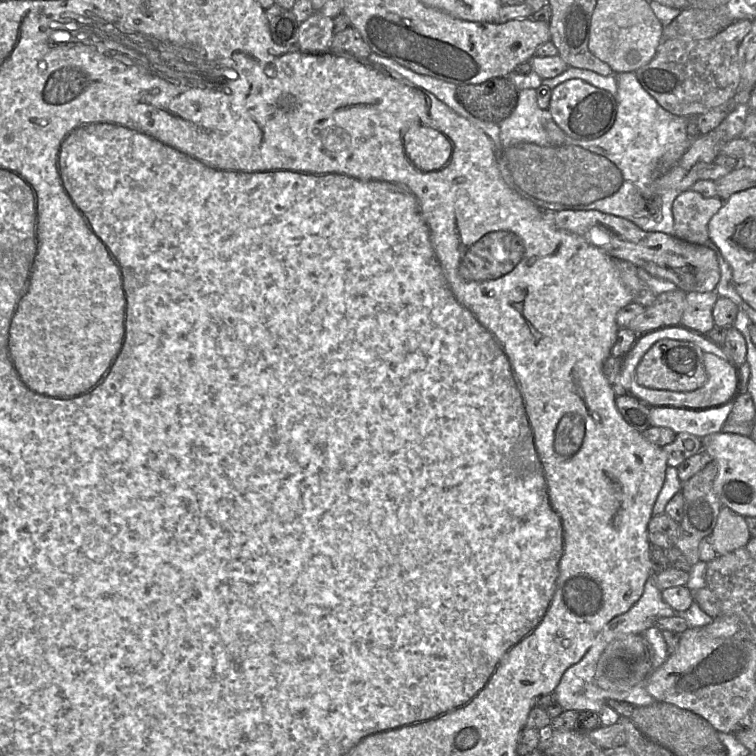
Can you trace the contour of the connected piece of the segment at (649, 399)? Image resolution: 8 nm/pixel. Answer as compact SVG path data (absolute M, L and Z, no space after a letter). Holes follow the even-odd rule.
M668 328L654 332L644 338L637 339L630 351L623 359L623 386L627 389L628 394L652 407L673 407L680 409L705 410L714 407L720 407L727 401L735 390L737 381L736 370L739 370L732 363L727 361L725 352L707 339L693 335L679 328ZM663 339L688 341L697 345L704 352L704 367L707 374L707 381L699 389L692 392L674 392L666 390L650 389L641 386L636 379L636 368L645 353L658 341Z

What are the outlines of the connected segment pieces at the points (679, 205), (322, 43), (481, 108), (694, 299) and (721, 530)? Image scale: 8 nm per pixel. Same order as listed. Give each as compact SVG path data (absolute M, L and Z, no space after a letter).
M693 190L681 192L673 201L674 236L692 244L705 245L709 239L708 223L722 208L724 201L719 197L706 198Z
M315 11L308 19L300 23L298 48L306 53L321 53L330 49L334 36L332 19Z
M495 77L480 84L458 85L458 102L475 118L497 123L515 109L519 91L507 77Z
M715 291L687 293L686 308L680 323L708 335L708 332L715 326L713 307L717 299L718 295Z
M727 506L720 509L711 536L718 555L745 547L752 538L745 518Z

